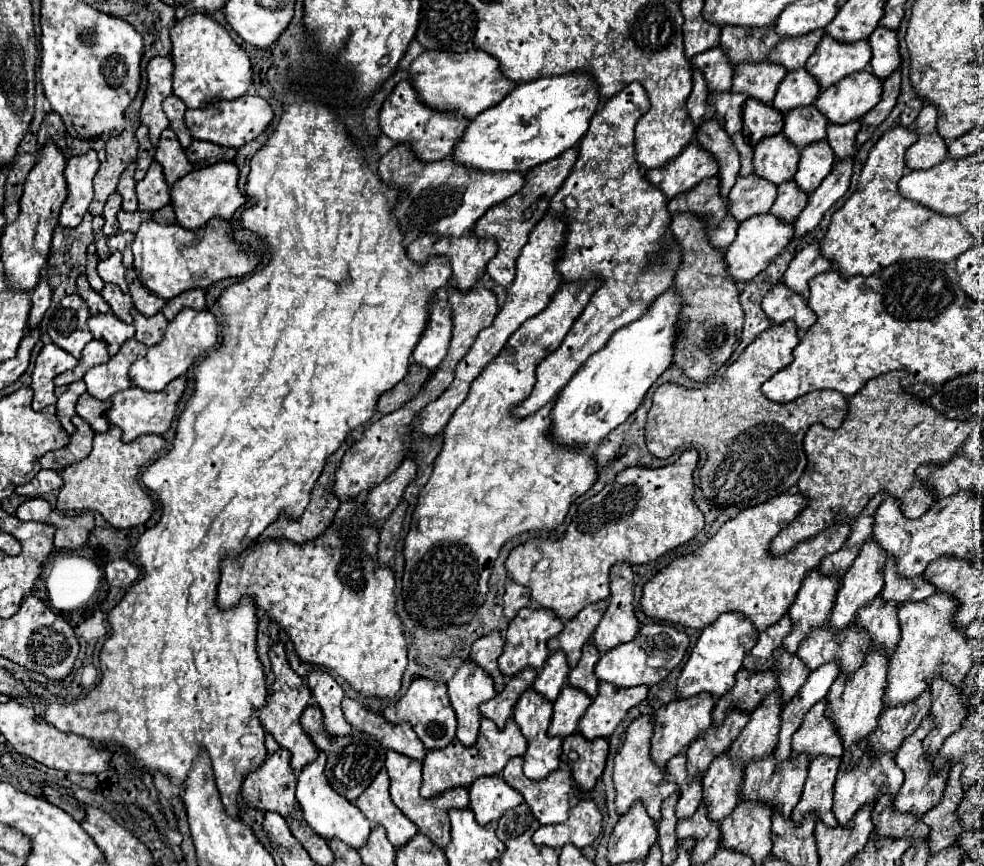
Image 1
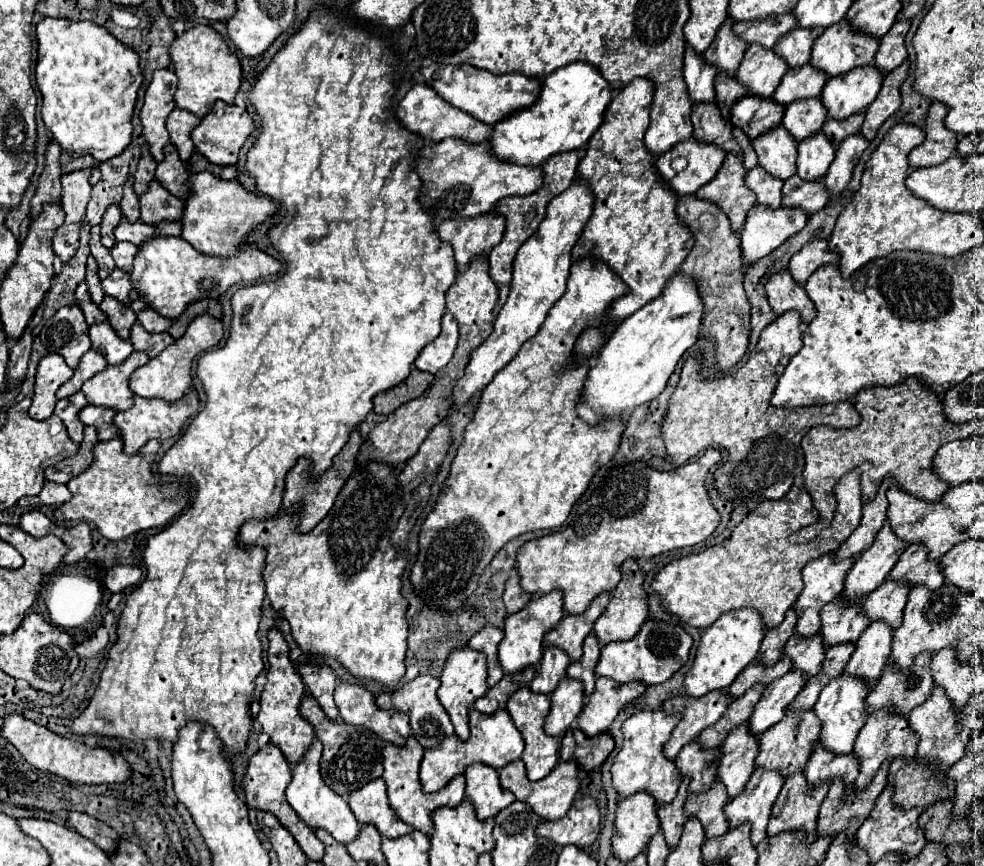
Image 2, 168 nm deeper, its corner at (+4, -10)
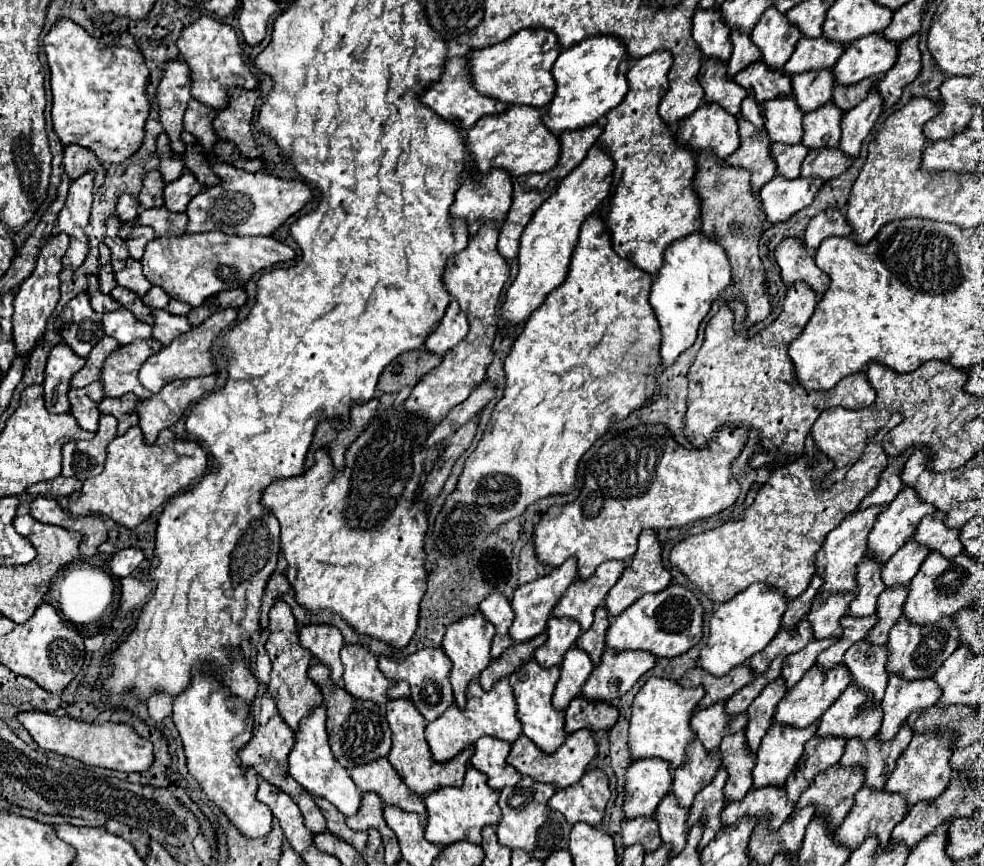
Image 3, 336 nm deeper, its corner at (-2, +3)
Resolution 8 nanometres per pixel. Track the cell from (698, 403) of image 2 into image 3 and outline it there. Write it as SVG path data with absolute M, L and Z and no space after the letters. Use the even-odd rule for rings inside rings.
M794 283L788 289L782 313L758 335L746 339L732 329L732 311L724 305L708 321L700 351L688 371L688 409L684 415L686 439L696 448L702 447L718 427L756 429L764 437L764 455L752 455L748 469L768 467L782 469L804 453L804 439L812 423L828 407L866 409L874 403L876 393L866 375L848 375L830 391L804 391L794 379L792 361L788 357L790 343L804 331L816 307L816 293L806 283Z

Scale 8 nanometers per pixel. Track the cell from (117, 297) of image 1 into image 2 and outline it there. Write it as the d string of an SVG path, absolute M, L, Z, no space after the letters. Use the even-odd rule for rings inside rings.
M106 296L106 298L102 300L100 310L108 316L108 322L112 324L112 328L116 330L116 334L122 336L124 340L128 340L130 328L132 328L132 324L136 322L136 312L134 312L130 306L122 304L120 300L112 298L112 296Z

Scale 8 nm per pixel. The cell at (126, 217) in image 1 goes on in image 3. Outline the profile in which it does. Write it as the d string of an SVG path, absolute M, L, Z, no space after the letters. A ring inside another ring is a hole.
M156 207L156 209L146 209L138 215L138 225L148 225L154 229L156 235L182 235L186 233L188 225L188 215L186 213L172 213L166 211L166 207Z

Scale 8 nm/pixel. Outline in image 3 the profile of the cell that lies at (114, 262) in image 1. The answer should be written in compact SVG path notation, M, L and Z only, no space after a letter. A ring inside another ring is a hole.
M128 257L128 259L126 259L126 267L116 273L116 281L118 281L118 285L132 289L132 291L138 293L140 297L142 297L142 295L150 289L150 285L152 285L152 283L144 277L140 261L136 261L136 259L132 259L132 257Z

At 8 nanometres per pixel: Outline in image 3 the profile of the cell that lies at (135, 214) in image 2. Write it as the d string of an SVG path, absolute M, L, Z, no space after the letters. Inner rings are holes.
M152 169L146 173L146 179L142 183L142 191L138 193L138 203L144 207L144 209L152 209L152 207L162 207L164 199L162 199L162 189L164 189L164 183L162 183L162 175L160 171Z

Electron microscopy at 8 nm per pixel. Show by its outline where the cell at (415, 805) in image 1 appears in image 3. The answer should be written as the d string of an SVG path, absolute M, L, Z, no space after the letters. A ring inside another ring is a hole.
M396 699L386 705L386 711L388 711L390 731L392 731L392 749L390 749L388 761L398 771L398 775L404 779L404 783L408 785L408 789L412 793L424 797L442 787L460 787L464 783L464 773L468 769L474 747L466 747L466 751L462 751L462 755L456 755L456 759L452 759L450 763L436 763L432 759L432 755L428 751L428 743L424 739L426 721L418 713L418 709L410 703L410 699Z

